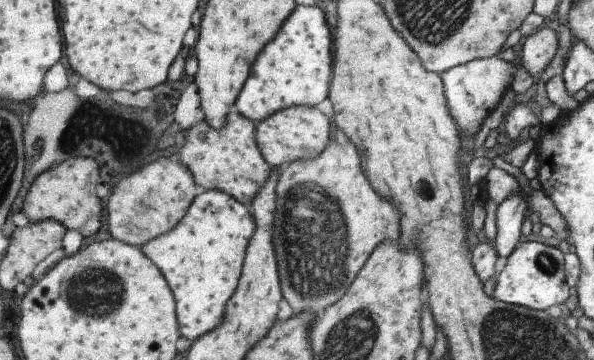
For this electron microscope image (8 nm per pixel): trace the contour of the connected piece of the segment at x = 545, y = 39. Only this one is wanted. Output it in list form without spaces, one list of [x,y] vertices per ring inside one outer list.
[[[551,28],[537,29],[521,47],[521,67],[536,81],[557,52],[558,38]]]

